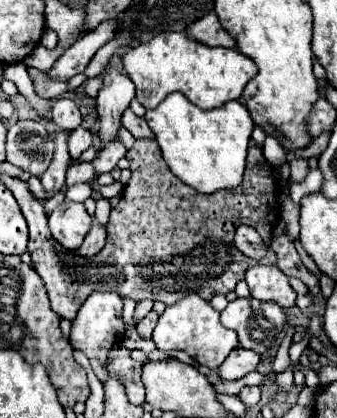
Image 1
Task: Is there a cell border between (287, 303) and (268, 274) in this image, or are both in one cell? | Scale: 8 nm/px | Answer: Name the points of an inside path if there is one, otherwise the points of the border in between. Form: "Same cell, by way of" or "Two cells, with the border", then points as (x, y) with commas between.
Same cell, by way of (276, 288)

